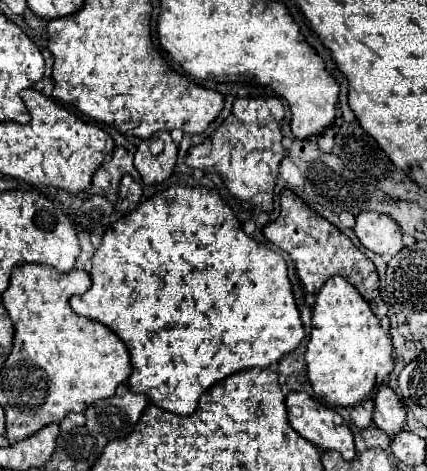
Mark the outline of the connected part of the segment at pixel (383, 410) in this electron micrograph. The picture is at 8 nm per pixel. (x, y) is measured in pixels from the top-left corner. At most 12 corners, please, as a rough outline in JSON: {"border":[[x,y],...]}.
{"border":[[387,384],[377,388],[373,422],[389,436],[405,428],[405,404]]}

